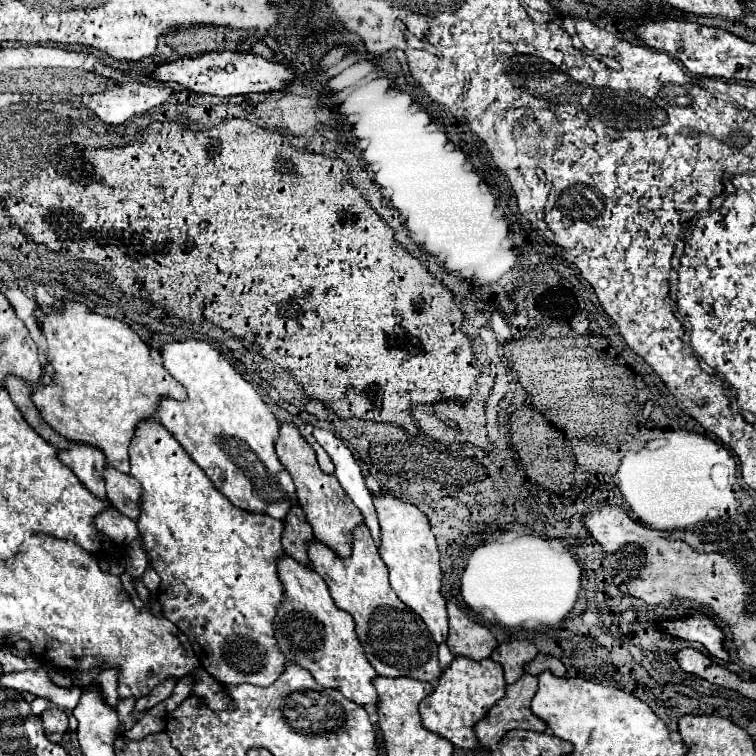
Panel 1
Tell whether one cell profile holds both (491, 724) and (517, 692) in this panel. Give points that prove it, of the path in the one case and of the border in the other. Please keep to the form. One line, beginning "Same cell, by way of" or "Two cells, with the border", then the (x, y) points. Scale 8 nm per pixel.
Same cell, by way of (494, 716)

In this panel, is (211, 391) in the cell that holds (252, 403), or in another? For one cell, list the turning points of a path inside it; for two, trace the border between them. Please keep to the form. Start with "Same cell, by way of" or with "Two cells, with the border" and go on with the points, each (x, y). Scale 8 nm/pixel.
Same cell, by way of (232, 400)

